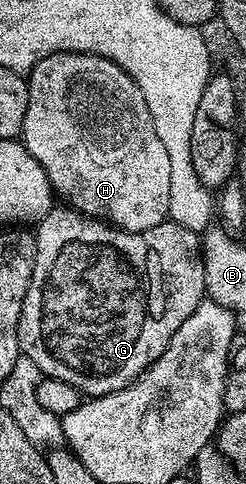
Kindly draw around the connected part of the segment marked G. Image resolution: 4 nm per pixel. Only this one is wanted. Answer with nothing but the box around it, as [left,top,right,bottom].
[19,206,205,397]

